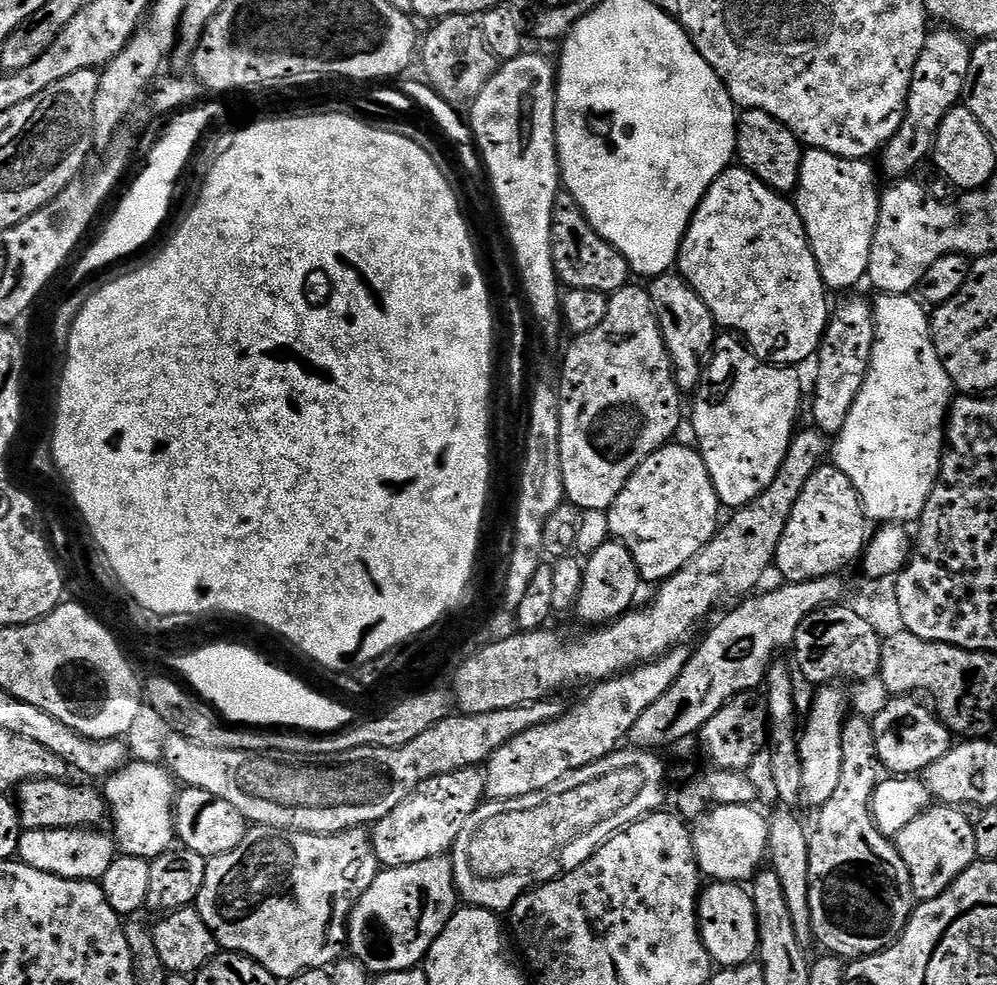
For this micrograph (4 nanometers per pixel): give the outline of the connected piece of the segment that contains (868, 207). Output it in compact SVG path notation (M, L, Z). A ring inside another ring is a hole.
M808 148L800 163L794 193L796 213L802 218L808 235L808 245L816 259L820 277L824 279L824 287L829 290L852 288L868 275L870 250L874 246L874 234L880 213L880 192L876 188L876 176L870 165L868 160L847 160L817 148Z

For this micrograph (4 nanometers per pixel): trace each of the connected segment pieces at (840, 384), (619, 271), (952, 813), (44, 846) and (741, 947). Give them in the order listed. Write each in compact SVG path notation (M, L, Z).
M852 296L831 309L828 329L820 339L820 350L815 357L816 401L812 404L815 427L825 434L838 434L850 414L853 402L858 398L866 382L868 367L872 361L872 347L876 341L876 323L872 317L872 305L860 296Z
M557 215L552 228L558 228L558 232L552 232L552 246L556 254L556 274L565 289L611 294L629 283L626 258L606 243L583 216Z
M933 806L918 814L918 818L895 836L895 849L909 871L909 882L917 901L938 898L942 890L949 888L977 861L973 821L968 821L960 812L963 811L956 806Z
M34 828L25 831L20 838L19 859L23 863L61 876L67 880L99 881L110 870L112 861L116 859L118 849L108 836L103 836L100 830L85 830L82 828Z
M709 883L698 897L698 927L704 948L712 955L713 965L726 969L753 963L758 952L759 934L755 904L747 887L739 883Z

